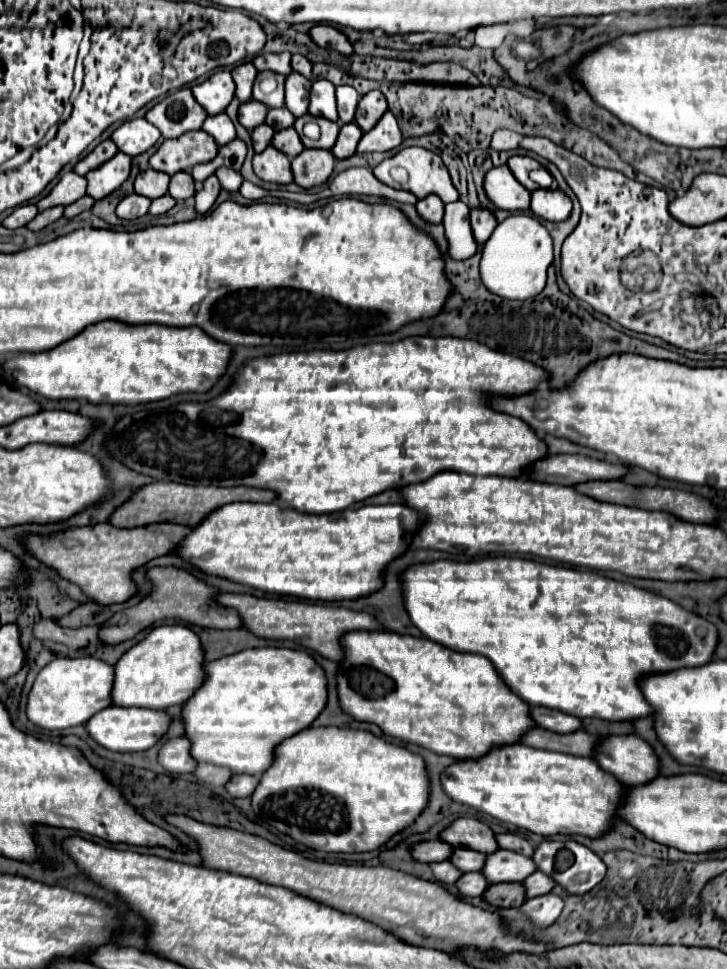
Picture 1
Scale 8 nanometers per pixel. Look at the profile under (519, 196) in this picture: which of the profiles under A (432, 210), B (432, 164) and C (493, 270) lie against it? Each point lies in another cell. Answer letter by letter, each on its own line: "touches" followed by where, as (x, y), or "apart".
A: apart
B: apart
C: touches (520, 211)

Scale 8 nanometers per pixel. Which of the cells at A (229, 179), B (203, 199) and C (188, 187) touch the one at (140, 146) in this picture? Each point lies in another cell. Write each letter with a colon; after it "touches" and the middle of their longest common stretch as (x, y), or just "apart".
A: apart
B: apart
C: apart

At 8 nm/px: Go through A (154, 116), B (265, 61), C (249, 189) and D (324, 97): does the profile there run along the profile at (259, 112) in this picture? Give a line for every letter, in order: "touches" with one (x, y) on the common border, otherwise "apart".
A: apart
B: apart
C: apart
D: apart

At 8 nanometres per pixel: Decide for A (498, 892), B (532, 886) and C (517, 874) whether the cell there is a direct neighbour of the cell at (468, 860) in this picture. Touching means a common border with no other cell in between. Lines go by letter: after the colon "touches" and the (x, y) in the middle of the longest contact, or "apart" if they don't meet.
A: apart
B: apart
C: touches (483, 863)

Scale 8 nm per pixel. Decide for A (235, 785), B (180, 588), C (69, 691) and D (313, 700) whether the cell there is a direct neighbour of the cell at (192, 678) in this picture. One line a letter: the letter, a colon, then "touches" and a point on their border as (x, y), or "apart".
A: apart
B: touches (171, 621)
C: touches (111, 686)
D: touches (197, 687)

